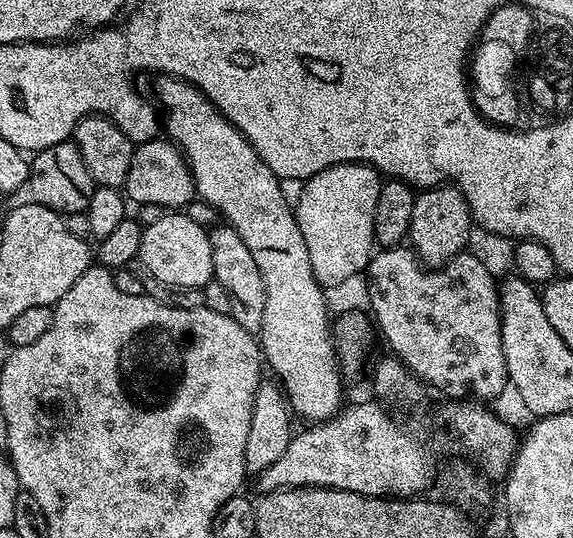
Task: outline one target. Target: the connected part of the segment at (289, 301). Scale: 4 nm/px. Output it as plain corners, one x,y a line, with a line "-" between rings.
161,76
157,81
157,98
165,105
165,114
163,110
163,130
167,135
168,141
174,143
181,155
185,157
186,164
189,165
189,171
193,177
193,189
196,197
213,207
218,215
221,214
226,223
235,228
235,232
239,232
239,236
243,239
243,244
247,244
247,248
251,251
251,257
255,260
255,265
259,268
259,273
263,276
263,289
267,292
267,304
263,311
263,328
259,335
259,345
264,361
278,374
279,385
287,395
289,409
294,415
297,414
301,418
306,418
304,421
309,424
324,422
326,418
333,417
338,410
342,409
343,401
341,402
341,381
343,375
341,367
337,365
337,350
333,346
333,336
331,333
331,314
329,318
329,310
325,307
326,291
315,280
315,272
311,272
311,260
307,257
307,244
303,244
303,232
299,232
299,224
297,223
297,215
294,207
285,199
285,190
282,179
275,176
275,172
271,172
271,168
267,168
267,164
263,164
263,160
259,156
259,152
255,152
255,148
247,141
240,132
231,125
231,123
221,115
215,108
215,104
210,98
199,89
198,86
192,86
190,82
185,82
181,78
170,78

